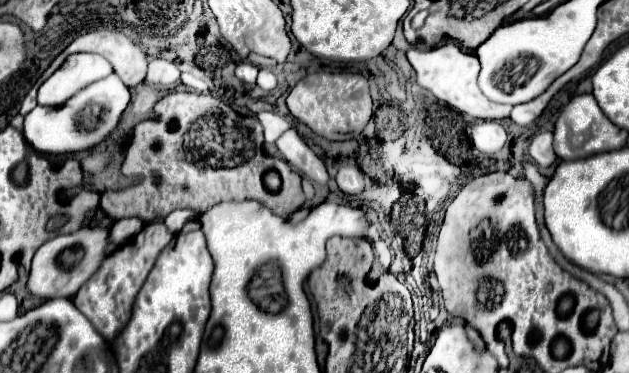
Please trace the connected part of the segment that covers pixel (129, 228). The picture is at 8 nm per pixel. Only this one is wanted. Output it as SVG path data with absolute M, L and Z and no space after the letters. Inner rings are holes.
M132 217L132 219L120 219L112 225L112 239L114 239L114 245L122 245L126 243L128 239L132 239L142 227L142 221Z

